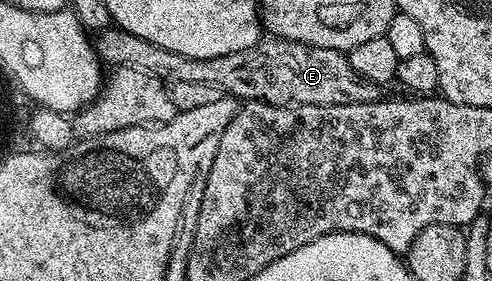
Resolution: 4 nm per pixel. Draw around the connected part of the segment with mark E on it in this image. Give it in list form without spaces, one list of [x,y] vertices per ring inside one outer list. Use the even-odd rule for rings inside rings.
[[[111,25],[101,32],[96,39],[98,58],[111,68],[131,67],[137,71],[152,73],[163,83],[169,85],[176,81],[193,81],[204,85],[216,85],[227,96],[237,97],[242,101],[261,101],[279,105],[296,103],[319,103],[320,105],[344,105],[345,103],[371,103],[383,98],[384,91],[379,84],[373,83],[368,77],[360,77],[356,69],[352,69],[349,54],[336,49],[323,47],[307,47],[305,43],[293,43],[277,37],[263,37],[256,45],[248,49],[240,49],[236,53],[228,53],[224,57],[211,59],[193,59],[180,53],[172,53],[172,49],[164,49],[160,45],[152,45],[152,41],[144,37],[134,36],[117,25]]]

